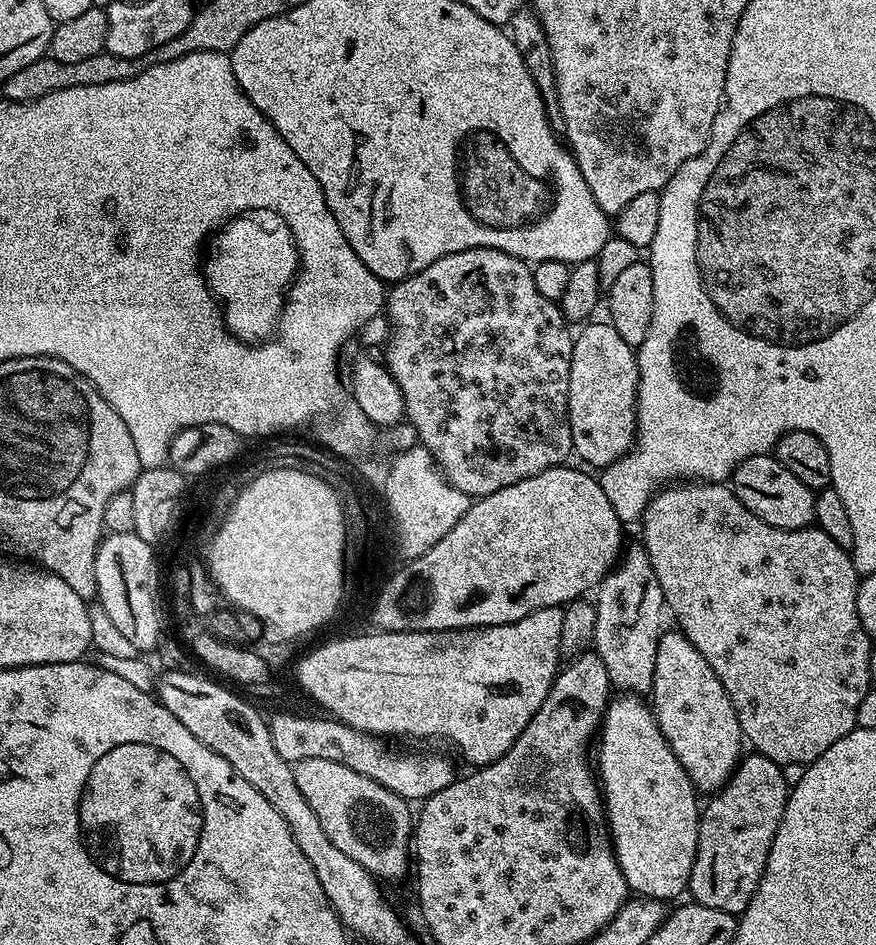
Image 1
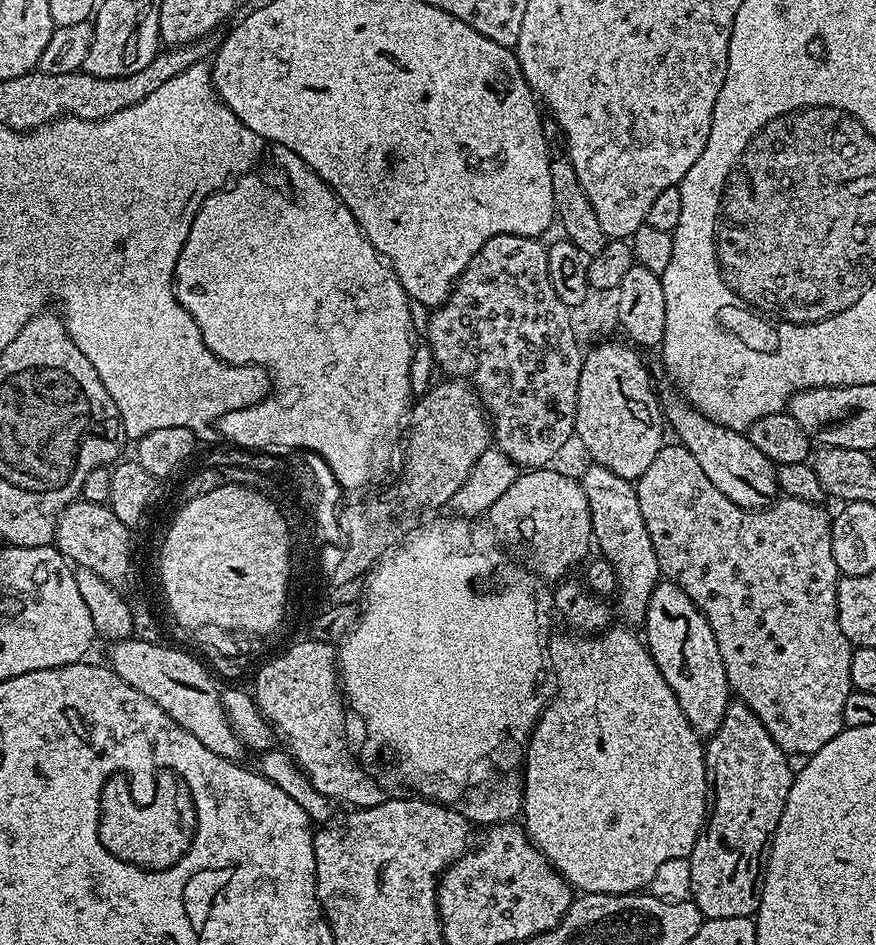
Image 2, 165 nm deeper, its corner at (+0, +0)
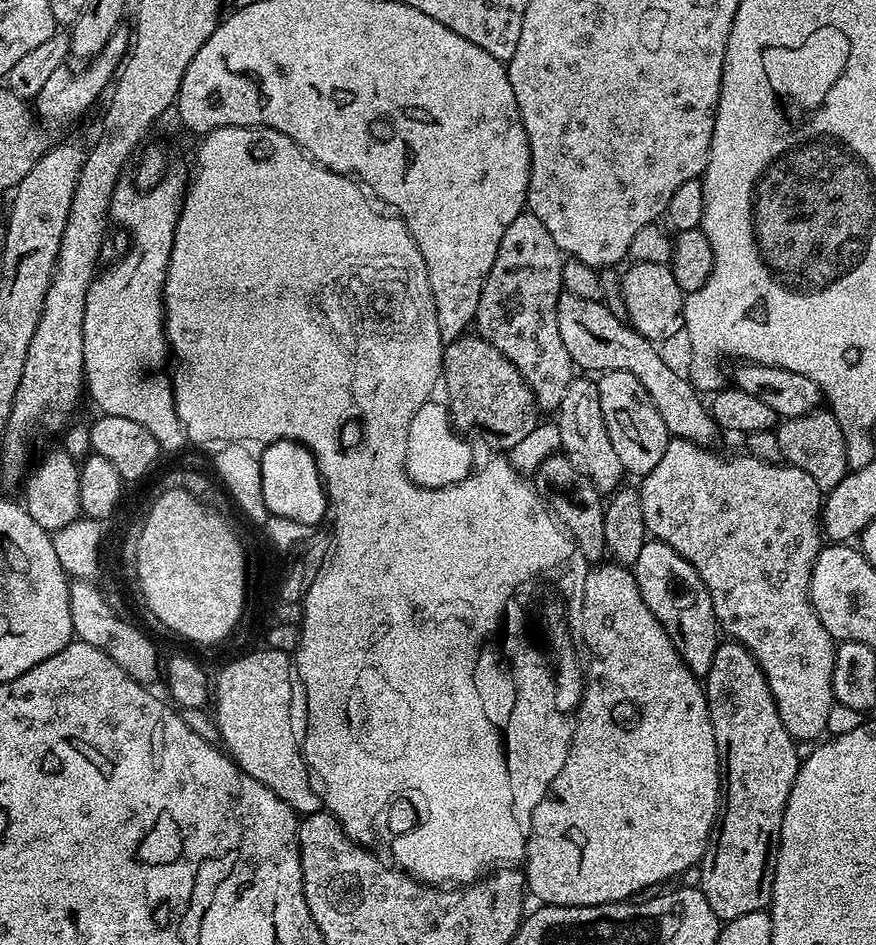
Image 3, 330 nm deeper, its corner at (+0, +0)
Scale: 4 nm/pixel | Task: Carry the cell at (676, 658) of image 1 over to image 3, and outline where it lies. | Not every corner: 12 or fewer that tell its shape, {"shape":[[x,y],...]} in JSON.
{"shape":[[644,542],[642,602],[682,662],[707,677],[718,621],[701,576],[673,547]]}

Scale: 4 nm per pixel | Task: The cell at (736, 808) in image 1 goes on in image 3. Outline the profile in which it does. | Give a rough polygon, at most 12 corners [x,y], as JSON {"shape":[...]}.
{"shape":[[717,643],[706,695],[718,823],[698,868],[727,922],[772,903],[801,762],[748,648]]}

